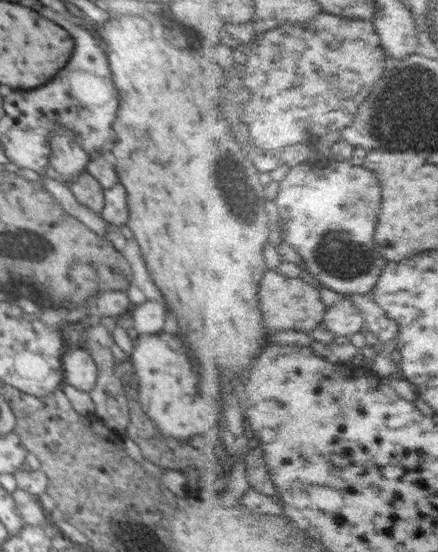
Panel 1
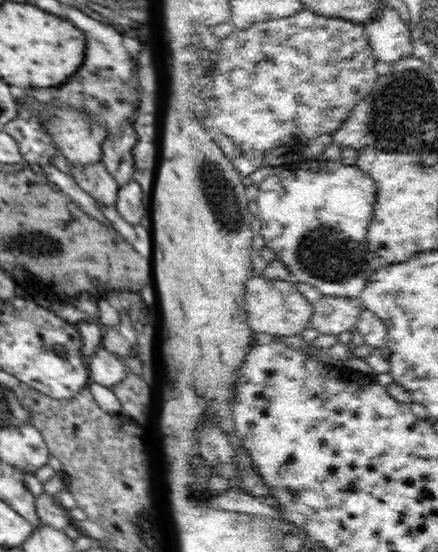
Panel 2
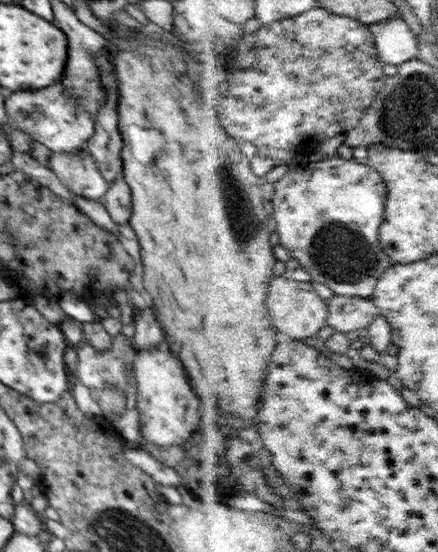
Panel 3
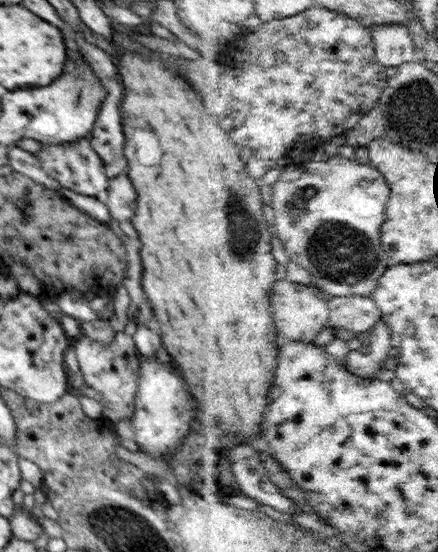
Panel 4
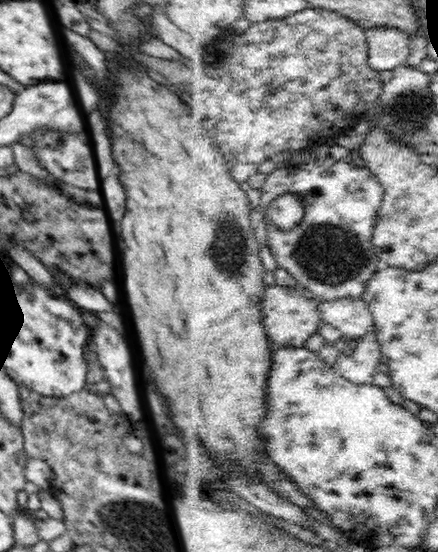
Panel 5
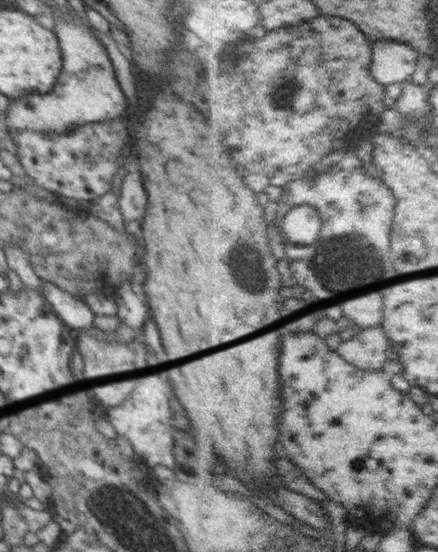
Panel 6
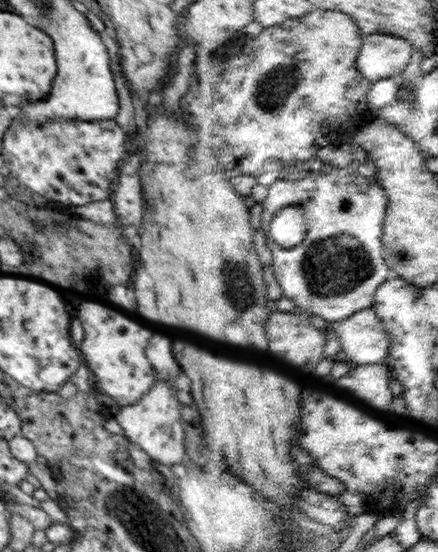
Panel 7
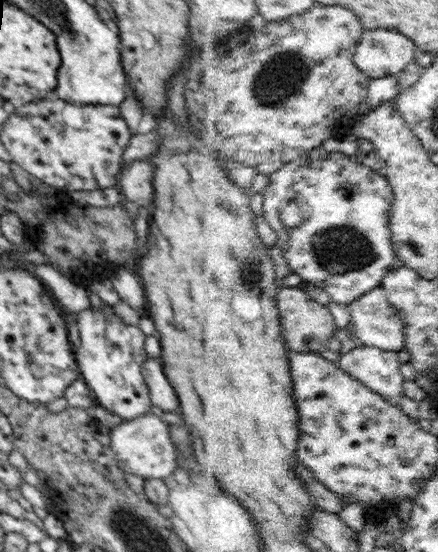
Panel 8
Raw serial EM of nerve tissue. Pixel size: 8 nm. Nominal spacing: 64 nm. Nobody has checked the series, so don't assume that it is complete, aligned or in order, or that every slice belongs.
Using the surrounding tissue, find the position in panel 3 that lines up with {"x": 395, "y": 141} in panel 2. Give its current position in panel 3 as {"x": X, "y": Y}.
{"x": 402, "y": 141}

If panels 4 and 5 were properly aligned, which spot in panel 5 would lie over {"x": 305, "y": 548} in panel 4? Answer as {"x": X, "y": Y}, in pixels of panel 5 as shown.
{"x": 298, "y": 550}

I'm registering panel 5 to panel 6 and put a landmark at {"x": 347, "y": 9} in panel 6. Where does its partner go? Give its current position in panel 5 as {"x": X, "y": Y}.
{"x": 338, "y": 0}

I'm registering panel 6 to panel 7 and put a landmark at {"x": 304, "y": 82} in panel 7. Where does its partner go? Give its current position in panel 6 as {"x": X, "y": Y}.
{"x": 312, "y": 87}

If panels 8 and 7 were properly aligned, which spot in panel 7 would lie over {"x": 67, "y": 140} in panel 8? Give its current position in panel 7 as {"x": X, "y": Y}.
{"x": 63, "y": 152}

